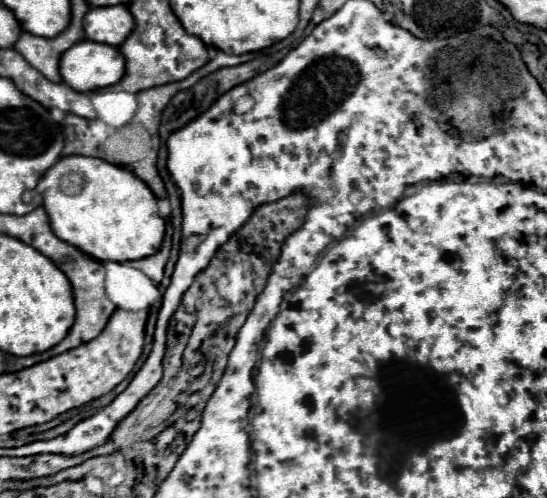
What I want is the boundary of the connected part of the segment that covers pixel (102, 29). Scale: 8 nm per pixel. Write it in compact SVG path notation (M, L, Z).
M117 4L105 8L91 8L83 18L83 28L89 40L119 46L135 28L135 20L131 18L127 6Z

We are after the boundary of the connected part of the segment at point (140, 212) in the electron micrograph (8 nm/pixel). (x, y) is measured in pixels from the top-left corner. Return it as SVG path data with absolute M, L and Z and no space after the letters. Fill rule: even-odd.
M63 156L47 170L35 190L43 196L43 208L47 210L53 234L99 262L141 260L161 248L165 220L157 212L157 198L149 186L127 168L101 158ZM69 174L79 176L79 186L65 182ZM69 190L77 190L77 194Z

